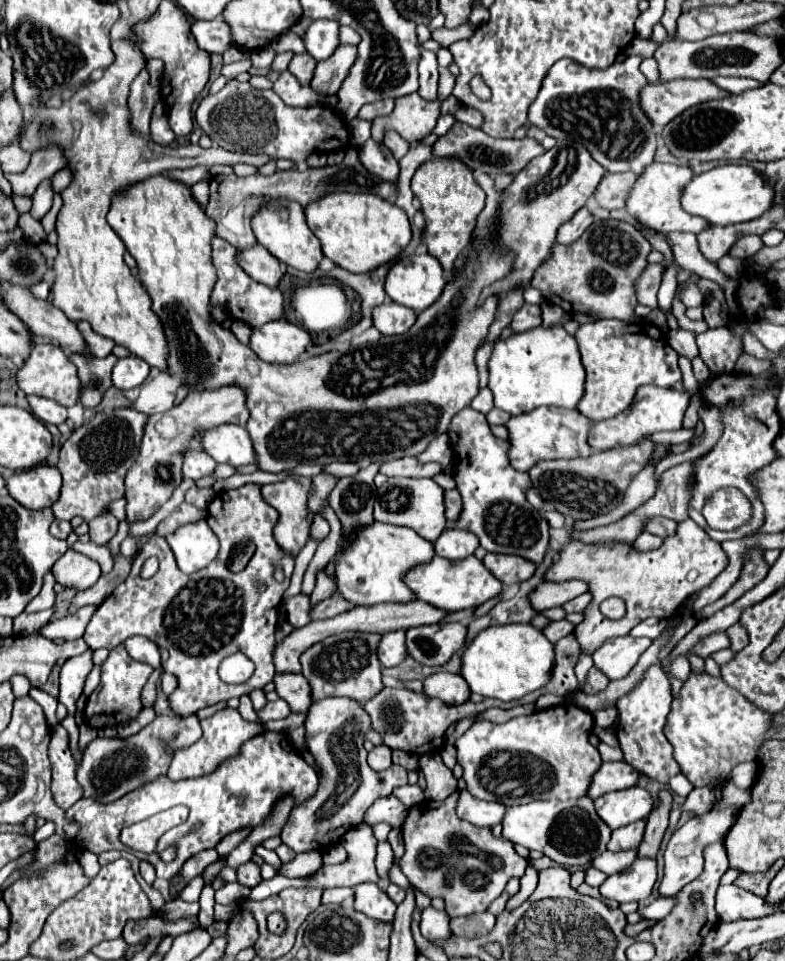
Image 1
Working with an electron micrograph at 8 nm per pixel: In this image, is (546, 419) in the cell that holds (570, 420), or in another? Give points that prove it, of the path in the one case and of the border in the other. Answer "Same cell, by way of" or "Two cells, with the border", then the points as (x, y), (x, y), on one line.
Same cell, by way of (547, 418)

